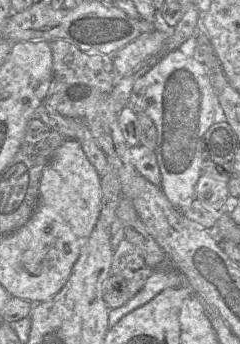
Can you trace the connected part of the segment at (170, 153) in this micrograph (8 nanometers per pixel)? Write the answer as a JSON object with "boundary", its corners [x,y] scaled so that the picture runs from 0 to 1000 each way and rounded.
{"boundary":[[[746,142],[717,145],[563,235],[529,308],[567,326],[608,328],[642,355],[654,372],[646,448],[675,517],[671,552],[725,602],[779,608],[817,576],[817,538],[846,506],[842,398],[917,337],[933,337],[863,201],[825,166],[783,166]]]}

